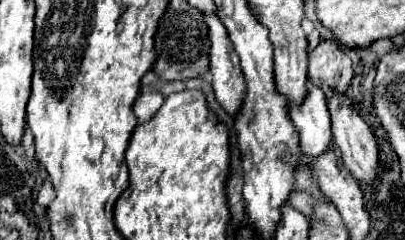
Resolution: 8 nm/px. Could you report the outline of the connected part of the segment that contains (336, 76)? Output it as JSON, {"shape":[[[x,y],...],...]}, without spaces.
{"shape":[[[321,40],[309,54],[309,82],[327,86],[335,92],[347,92],[353,68],[351,58],[335,40]]]}

